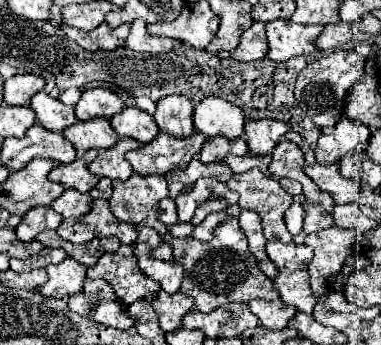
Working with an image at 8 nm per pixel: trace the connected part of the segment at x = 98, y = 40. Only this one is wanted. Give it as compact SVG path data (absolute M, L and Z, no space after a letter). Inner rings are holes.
M100 24L98 28L90 30L90 32L82 32L78 28L70 28L70 26L62 26L66 38L70 38L72 42L80 44L84 50L116 50L126 46L126 38L130 34L130 24L122 24L118 28L108 28L106 24Z

